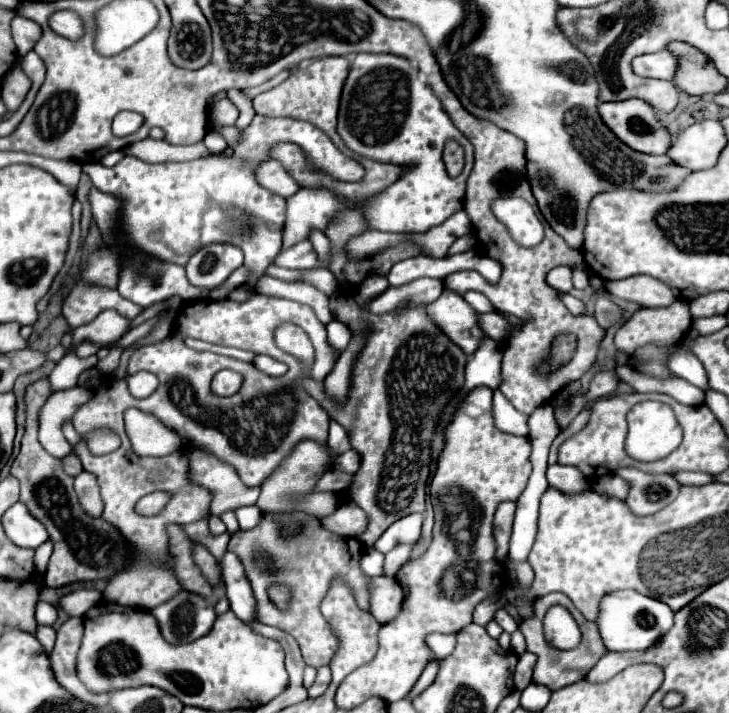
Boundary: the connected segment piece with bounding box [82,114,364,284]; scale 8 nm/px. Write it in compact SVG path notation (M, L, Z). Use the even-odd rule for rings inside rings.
M256 114L240 134L240 140L232 146L234 152L212 154L200 160L148 164L134 156L124 156L112 168L100 162L86 162L82 170L92 178L98 190L122 198L122 238L134 248L184 266L202 244L218 240L232 242L244 252L244 266L250 268L250 282L254 284L280 252L286 220L286 200L260 186L254 176L254 168L272 158L272 148L278 142L294 142L304 148L316 168L344 182L362 180L364 168L360 162L344 156L318 126L304 120ZM234 200L242 204L234 204Z

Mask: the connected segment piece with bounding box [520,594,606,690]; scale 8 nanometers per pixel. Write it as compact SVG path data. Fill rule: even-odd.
M546 594L546 596L538 598L538 600L534 602L534 614L520 624L520 632L526 636L528 652L534 652L534 654L538 656L538 662L536 662L536 666L534 666L532 682L542 684L542 686L548 686L550 690L558 690L558 688L564 688L564 686L568 686L568 684L574 684L574 682L582 680L582 678L590 672L590 668L592 668L592 666L604 656L604 652L606 652L606 648L602 648L602 640L600 640L600 636L598 636L598 626L596 626L594 622L584 620L582 614L574 608L574 604L570 604L570 600L566 600L566 596L562 596L562 594ZM554 604L560 604L560 606L564 606L568 612L572 612L572 616L574 616L574 620L578 622L578 628L580 628L580 632L582 632L580 644L578 644L576 648L572 648L572 650L556 650L556 648L548 646L546 640L544 640L542 618L544 618L546 610L548 610L550 606L554 606Z

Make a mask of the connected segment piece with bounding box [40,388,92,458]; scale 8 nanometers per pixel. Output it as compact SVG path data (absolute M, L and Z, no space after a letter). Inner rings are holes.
M68 388L60 394L50 396L46 408L40 416L40 444L52 456L68 456L72 452L68 440L62 434L64 422L72 420L74 412L92 398L92 390L88 388Z

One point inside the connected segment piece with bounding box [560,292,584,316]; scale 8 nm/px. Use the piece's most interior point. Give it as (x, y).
(573, 304)

